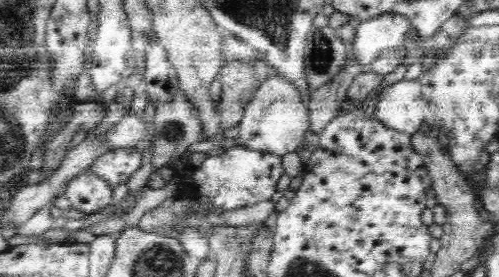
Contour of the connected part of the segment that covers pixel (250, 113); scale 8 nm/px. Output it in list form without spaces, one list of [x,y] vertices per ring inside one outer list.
[[[277,74],[275,78],[261,84],[253,98],[244,106],[244,115],[238,124],[238,137],[244,146],[263,153],[283,156],[297,151],[310,128],[308,107],[297,90]]]

